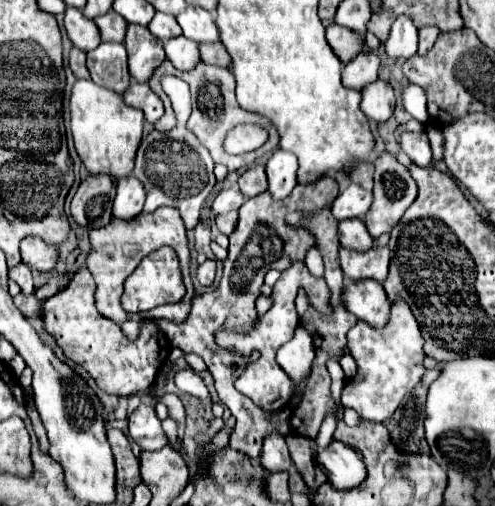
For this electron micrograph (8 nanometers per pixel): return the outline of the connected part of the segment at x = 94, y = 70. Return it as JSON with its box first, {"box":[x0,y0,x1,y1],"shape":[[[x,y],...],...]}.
{"box":[87,42,131,94],"shape":[[[101,42],[99,48],[87,52],[87,68],[91,80],[103,88],[123,94],[129,88],[131,76],[127,70],[127,52],[123,44]]]}

